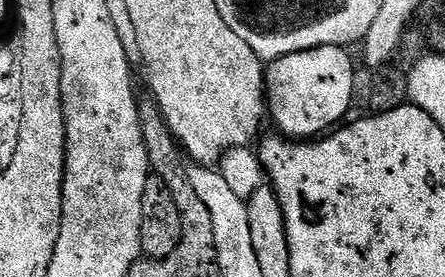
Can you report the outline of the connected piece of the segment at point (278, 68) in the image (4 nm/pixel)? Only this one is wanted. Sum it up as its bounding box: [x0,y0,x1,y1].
[265,45,354,141]

